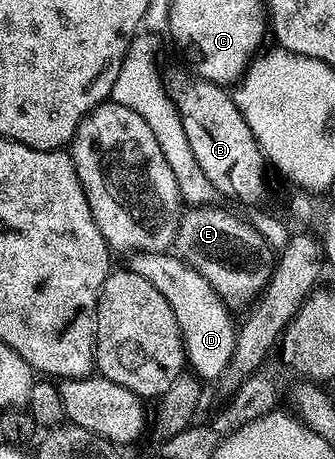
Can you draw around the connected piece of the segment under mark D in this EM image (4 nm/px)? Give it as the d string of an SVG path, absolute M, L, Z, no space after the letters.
M172 252L138 254L129 257L126 266L138 276L150 280L150 284L154 284L154 288L166 296L166 304L170 304L178 320L184 341L184 357L191 373L201 380L223 379L231 357L234 356L238 326L235 321L232 323L229 303L220 298L218 292L214 292L210 280L206 280L206 276L199 274L183 258Z

